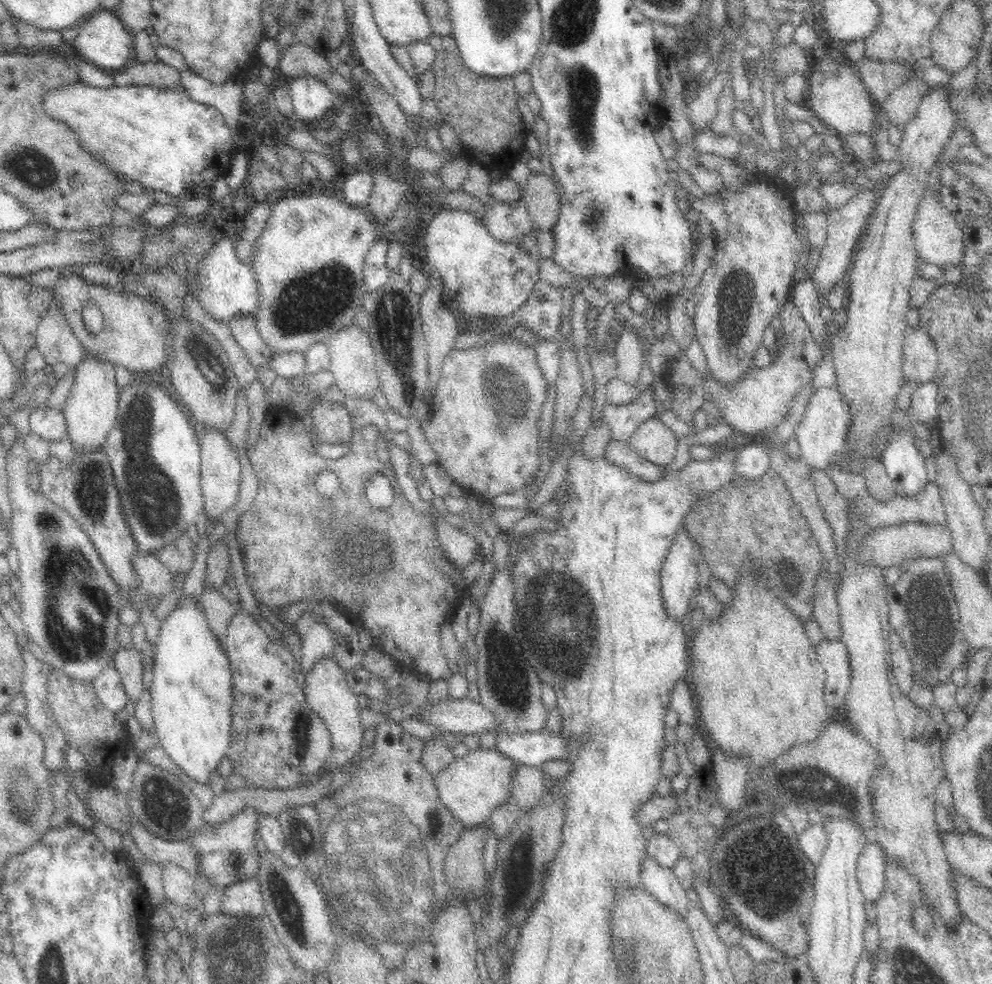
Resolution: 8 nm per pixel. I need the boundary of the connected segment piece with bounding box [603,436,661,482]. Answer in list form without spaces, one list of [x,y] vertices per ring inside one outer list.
[[[610,436],[604,447],[603,456],[608,465],[620,467],[645,482],[656,482],[661,479],[658,467],[638,457],[629,441],[620,441]]]

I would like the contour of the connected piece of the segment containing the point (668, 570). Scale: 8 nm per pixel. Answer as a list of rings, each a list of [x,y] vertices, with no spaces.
[[[682,524],[661,570],[660,595],[664,612],[678,624],[689,615],[690,598],[699,583],[696,565],[702,562],[700,549],[688,537]]]

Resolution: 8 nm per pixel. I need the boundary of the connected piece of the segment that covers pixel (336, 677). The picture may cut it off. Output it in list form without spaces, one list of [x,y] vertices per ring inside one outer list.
[[[330,656],[314,661],[309,671],[304,673],[303,697],[308,708],[316,712],[327,726],[331,736],[331,758],[327,764],[327,772],[339,769],[351,762],[360,752],[362,733],[358,710],[363,705],[346,682],[347,671]]]

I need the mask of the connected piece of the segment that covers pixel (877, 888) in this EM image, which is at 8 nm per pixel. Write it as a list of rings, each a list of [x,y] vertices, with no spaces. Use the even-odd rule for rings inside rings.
[[[870,839],[858,855],[856,861],[856,880],[866,901],[874,902],[884,888],[884,863],[887,858],[878,843]]]

